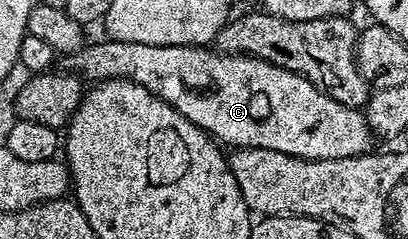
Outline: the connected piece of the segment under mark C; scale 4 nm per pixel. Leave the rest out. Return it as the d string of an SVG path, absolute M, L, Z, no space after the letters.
M111 39L105 43L88 42L78 52L61 55L59 67L69 74L79 74L88 82L131 78L155 96L163 98L167 104L174 106L174 110L178 110L178 114L194 122L203 132L229 149L278 150L278 154L290 154L303 160L350 158L373 151L374 133L368 125L367 115L361 109L334 102L334 98L327 96L322 89L315 88L309 80L290 70L282 70L282 66L274 66L262 58L213 50L208 46L139 45L138 42Z

